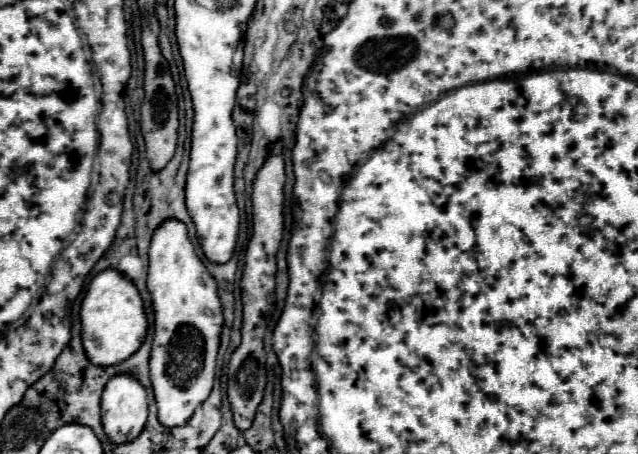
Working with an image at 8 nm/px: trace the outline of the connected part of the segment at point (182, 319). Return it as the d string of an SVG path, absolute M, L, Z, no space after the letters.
M177 220L163 222L151 240L149 248L149 276L147 290L151 292L153 310L155 310L155 336L151 350L151 384L155 386L155 402L157 402L157 418L163 426L175 428L183 426L193 412L209 398L213 380L215 380L215 360L219 350L219 334L223 326L221 302L217 296L217 282L209 276L205 266L195 254L191 240L187 238L185 224Z

